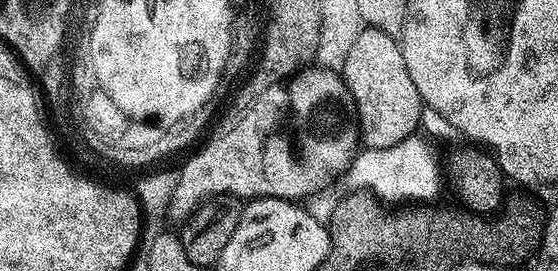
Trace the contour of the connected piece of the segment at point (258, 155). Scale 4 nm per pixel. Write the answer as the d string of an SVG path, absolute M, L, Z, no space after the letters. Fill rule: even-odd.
M322 68L312 72L302 70L289 81L288 94L273 88L266 92L254 105L254 111L238 125L238 128L230 132L226 139L217 139L210 148L204 143L190 161L182 168L178 176L180 187L186 187L186 192L171 187L169 200L164 209L164 216L170 220L185 222L200 208L202 196L213 195L216 198L257 198L259 196L271 196L281 200L305 201L305 196L318 191L324 184L330 183L338 176L341 177L354 161L359 151L360 142L356 121L356 112L352 107L350 92L346 89L346 83L341 75L330 68Z

